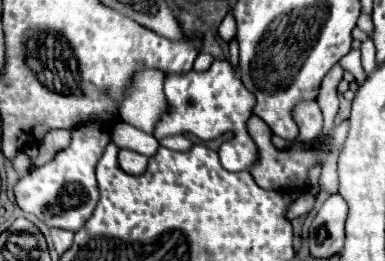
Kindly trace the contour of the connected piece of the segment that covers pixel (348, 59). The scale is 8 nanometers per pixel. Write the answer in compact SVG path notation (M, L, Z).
M352 49L346 57L342 57L340 65L352 73L358 84L362 84L366 80L367 74L362 67L360 49Z

